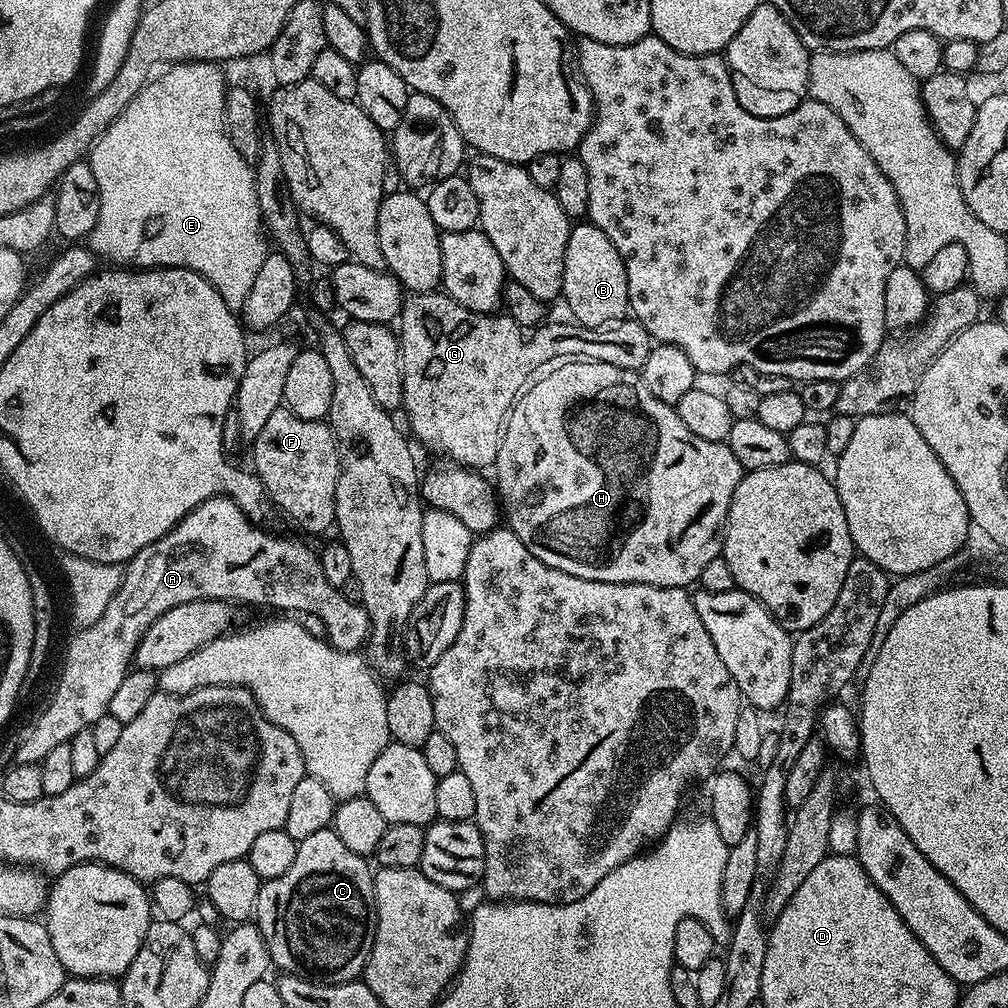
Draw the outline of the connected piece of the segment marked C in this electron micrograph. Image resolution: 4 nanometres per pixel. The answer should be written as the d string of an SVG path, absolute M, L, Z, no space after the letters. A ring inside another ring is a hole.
M326 827L297 843L294 863L290 870L286 870L286 874L261 883L254 923L266 942L273 965L277 969L280 967L281 973L326 984L344 984L363 973L376 933L374 872L371 867L368 869L368 863L365 857L348 849L335 830Z

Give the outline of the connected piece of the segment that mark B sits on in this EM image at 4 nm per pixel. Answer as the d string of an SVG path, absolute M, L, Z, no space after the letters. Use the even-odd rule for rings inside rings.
M591 222L573 223L572 232L568 235L562 270L562 300L568 303L568 308L572 311L571 319L585 328L600 328L603 324L614 324L629 315L626 266L618 250L614 250L614 242L610 242L610 238L606 238L606 234L602 234L602 230L598 230L598 226Z

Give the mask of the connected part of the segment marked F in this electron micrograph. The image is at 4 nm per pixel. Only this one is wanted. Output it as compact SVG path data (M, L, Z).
M286 406L270 414L258 438L251 441L251 467L265 486L268 497L296 524L308 532L324 532L336 523L336 483L340 473L340 455L336 439L324 420L298 418Z

